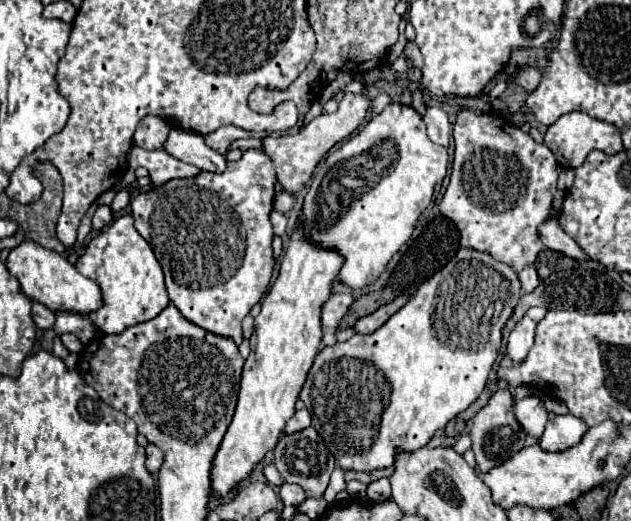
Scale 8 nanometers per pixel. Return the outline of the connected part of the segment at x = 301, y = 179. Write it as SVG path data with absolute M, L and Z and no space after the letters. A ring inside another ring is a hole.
M367 86L363 94L345 94L343 100L339 102L337 112L333 114L321 114L317 118L313 118L309 124L305 124L299 132L295 134L287 134L287 136L265 136L263 138L263 152L271 158L271 162L275 164L277 170L277 182L279 186L289 192L295 194L299 192L311 178L315 166L319 164L319 160L341 140L345 140L351 132L357 130L357 126L363 122L367 108L371 104L371 100L379 94L379 90L375 86Z

